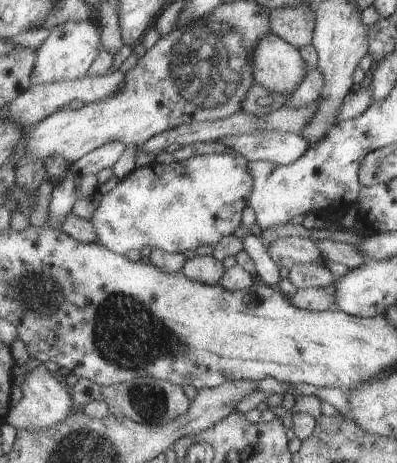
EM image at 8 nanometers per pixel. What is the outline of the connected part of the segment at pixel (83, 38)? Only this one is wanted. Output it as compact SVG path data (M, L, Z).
M94 19L57 24L49 30L47 38L38 49L32 83L50 84L51 82L82 78L89 72L91 63L95 61L99 49L101 49L100 32Z

